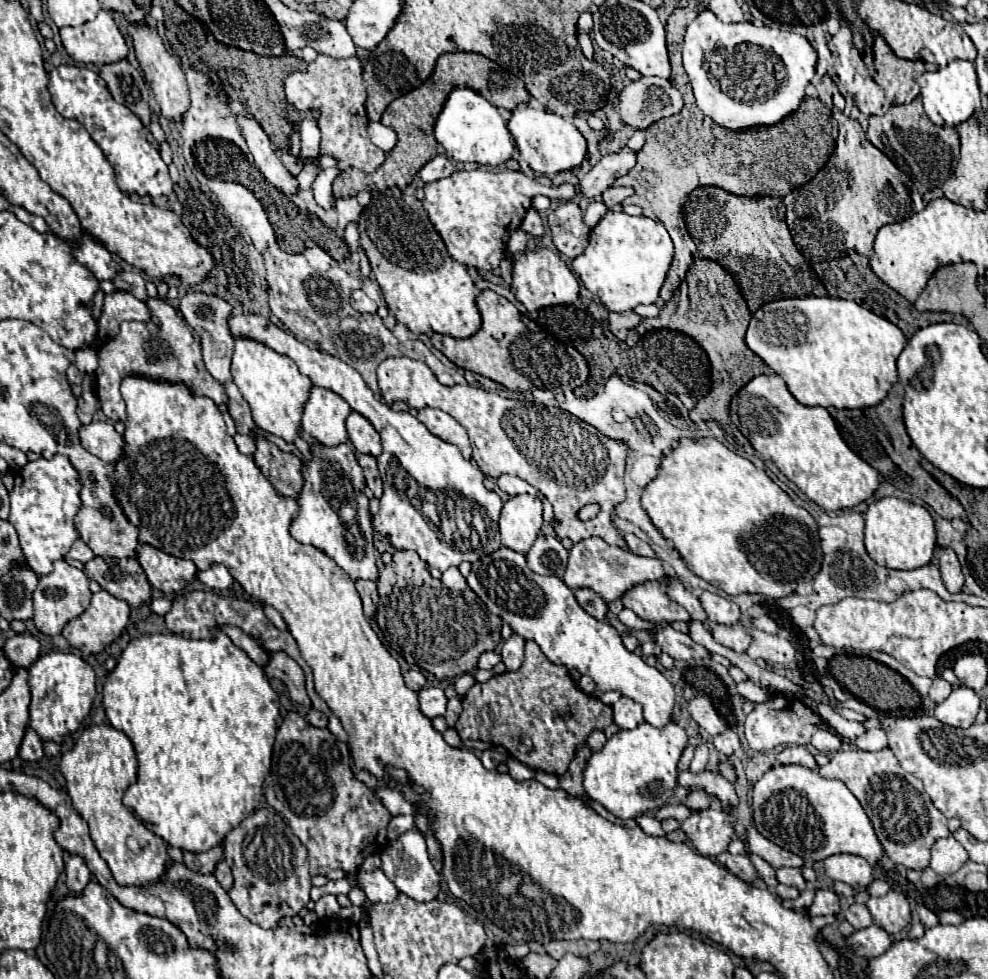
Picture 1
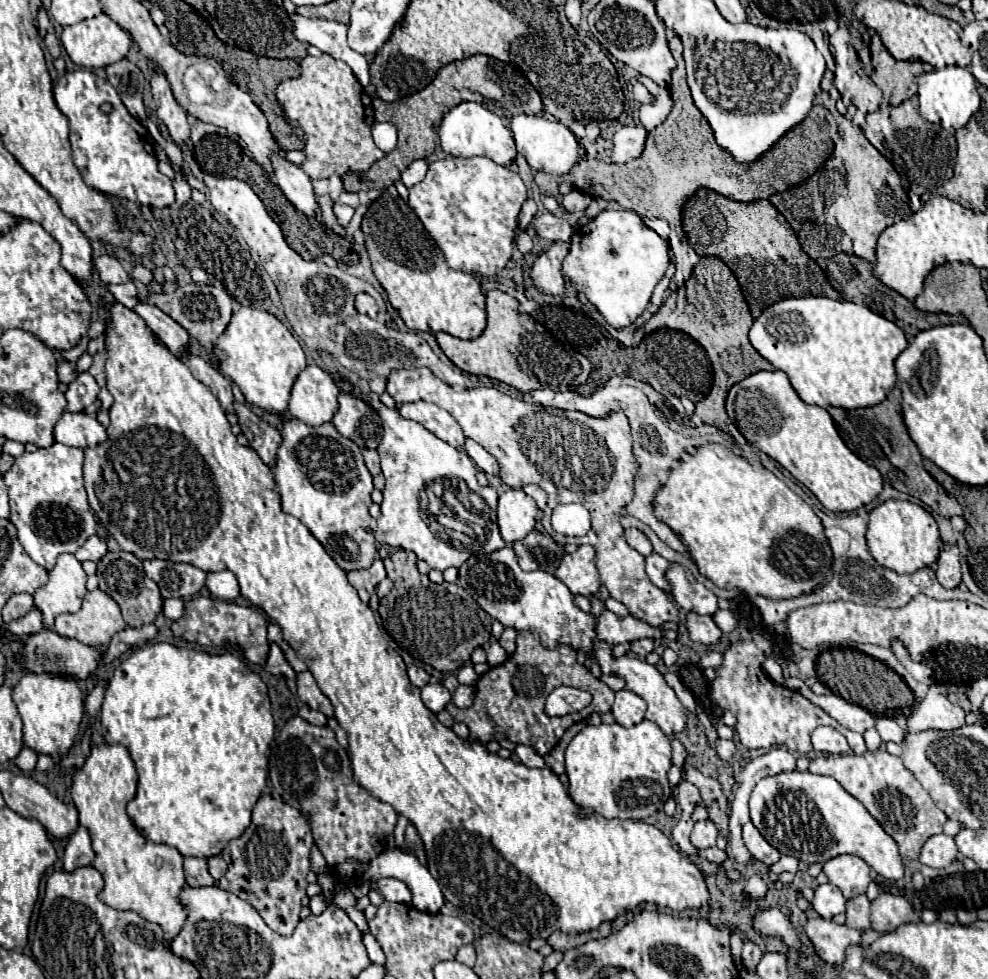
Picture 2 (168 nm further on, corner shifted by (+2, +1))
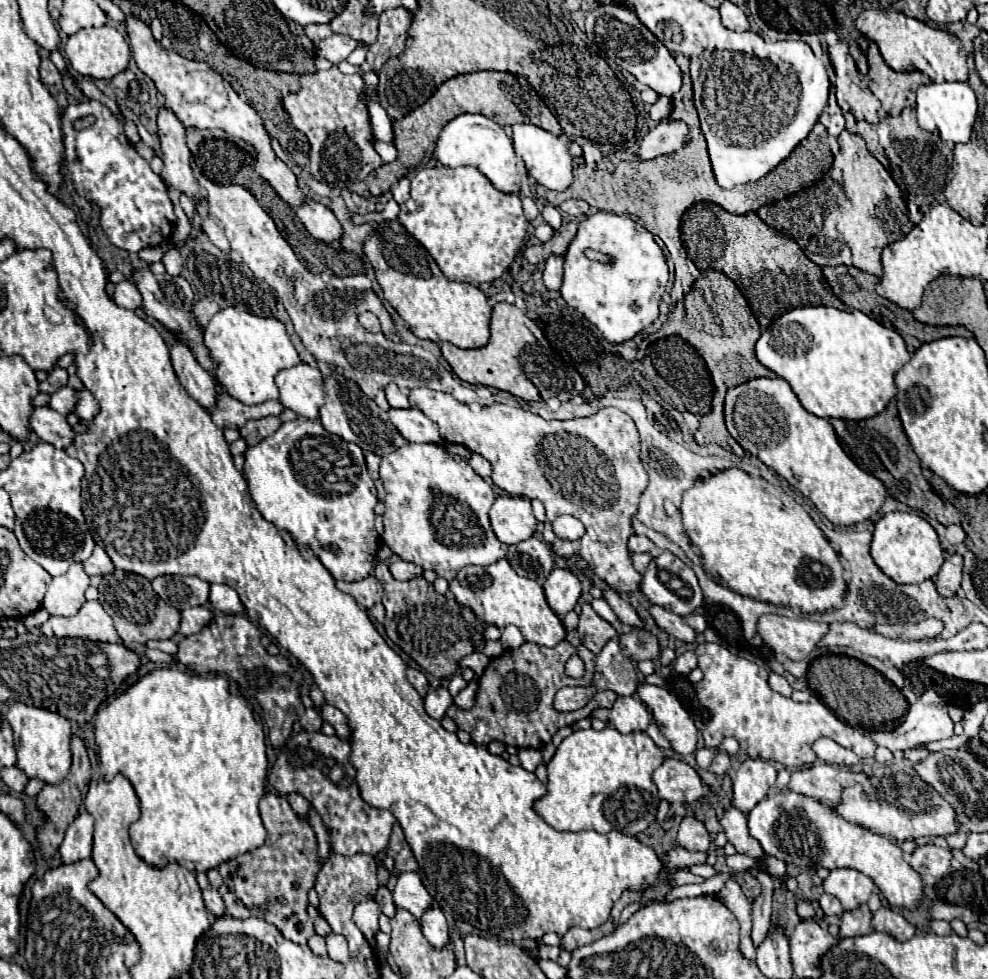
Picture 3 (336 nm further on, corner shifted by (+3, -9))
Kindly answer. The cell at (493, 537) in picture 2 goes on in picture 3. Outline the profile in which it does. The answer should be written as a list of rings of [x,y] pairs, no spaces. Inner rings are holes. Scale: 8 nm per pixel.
[[[407,441],[403,447],[395,449],[389,455],[383,455],[381,469],[379,469],[383,487],[385,487],[385,531],[381,535],[383,543],[403,561],[413,561],[421,565],[425,571],[435,571],[439,577],[453,581],[455,575],[467,565],[491,565],[507,555],[509,546],[501,543],[490,526],[489,509],[495,501],[493,489],[471,469],[471,465],[461,459],[449,455],[443,447],[431,443],[411,443]],[[435,489],[439,493],[447,493],[457,501],[469,505],[477,523],[484,528],[485,539],[475,539],[475,543],[465,545],[443,545],[437,541],[435,531],[429,521],[431,513],[431,499]]]

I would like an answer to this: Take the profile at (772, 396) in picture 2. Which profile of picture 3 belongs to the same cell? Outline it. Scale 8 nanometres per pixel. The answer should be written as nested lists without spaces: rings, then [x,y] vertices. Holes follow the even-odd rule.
[[[775,377],[775,379],[751,379],[739,387],[729,389],[725,403],[735,405],[733,407],[733,427],[735,427],[733,439],[745,451],[751,451],[753,455],[759,457],[759,461],[763,461],[767,467],[771,467],[783,479],[787,479],[797,491],[801,491],[805,497],[809,497],[815,503],[815,507],[835,527],[849,527],[849,525],[861,523],[861,521],[873,517],[881,509],[885,495],[887,495],[885,485],[877,477],[861,471],[847,457],[847,453],[839,445],[839,439],[837,439],[833,427],[829,425],[829,421],[807,413],[785,379],[779,379],[779,377]]]

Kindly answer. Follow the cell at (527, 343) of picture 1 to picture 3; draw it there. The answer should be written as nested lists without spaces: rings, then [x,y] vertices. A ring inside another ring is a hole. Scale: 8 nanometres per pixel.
[[[497,303],[491,313],[491,339],[481,349],[459,349],[451,343],[441,343],[441,353],[445,361],[451,365],[453,373],[471,383],[485,385],[509,391],[517,399],[527,403],[537,403],[549,397],[557,397],[559,401],[569,401],[573,395],[581,393],[585,387],[583,377],[575,367],[565,361],[551,349],[543,331],[515,305]]]

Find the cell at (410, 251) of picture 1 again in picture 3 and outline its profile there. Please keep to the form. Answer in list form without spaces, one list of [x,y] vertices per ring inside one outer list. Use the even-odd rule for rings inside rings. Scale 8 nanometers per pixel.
[[[381,221],[375,225],[373,233],[365,241],[365,255],[371,261],[377,281],[383,289],[385,299],[391,303],[391,307],[399,313],[399,317],[407,323],[411,333],[419,339],[431,339],[435,343],[449,341],[461,349],[477,349],[487,345],[489,341],[489,319],[491,319],[491,307],[487,303],[485,293],[469,283],[453,283],[447,281],[441,273],[439,265],[433,261],[433,257],[427,253],[427,249],[407,233],[407,229],[399,221]]]

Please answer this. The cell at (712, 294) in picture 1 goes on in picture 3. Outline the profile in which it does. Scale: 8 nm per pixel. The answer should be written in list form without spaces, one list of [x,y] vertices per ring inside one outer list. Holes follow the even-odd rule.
[[[705,269],[701,273],[701,277],[693,283],[691,291],[685,295],[684,305],[687,312],[684,321],[688,328],[679,330],[679,325],[683,325],[683,319],[669,313],[669,319],[661,325],[661,329],[650,334],[648,338],[654,342],[667,335],[677,335],[692,345],[703,357],[712,377],[714,393],[711,413],[701,417],[701,427],[699,427],[698,433],[703,435],[705,443],[716,443],[733,451],[737,457],[743,457],[745,451],[727,431],[724,419],[724,401],[727,387],[737,387],[737,385],[747,383],[757,377],[769,377],[769,379],[777,377],[773,371],[763,367],[755,357],[753,347],[761,335],[759,323],[753,317],[745,297],[739,293],[735,283],[725,273],[719,273],[715,269]]]

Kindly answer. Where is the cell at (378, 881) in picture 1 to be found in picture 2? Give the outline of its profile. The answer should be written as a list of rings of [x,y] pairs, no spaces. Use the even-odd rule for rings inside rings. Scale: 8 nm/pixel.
[[[380,879],[380,895],[388,901],[396,901],[396,903],[410,903],[412,901],[412,893],[408,891],[408,885],[400,879]]]

